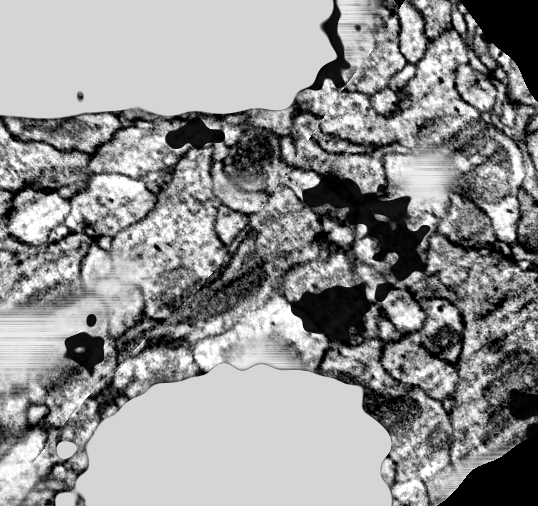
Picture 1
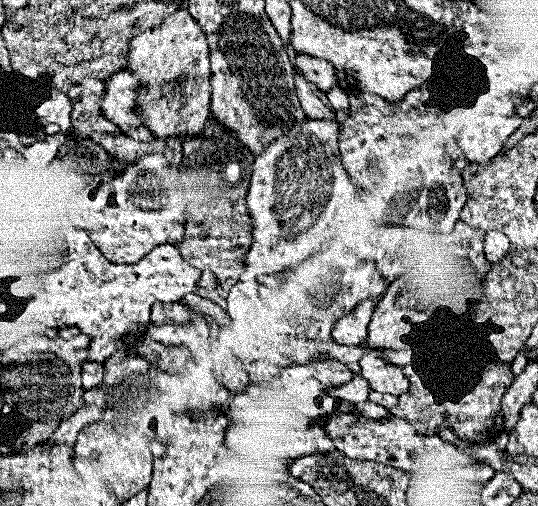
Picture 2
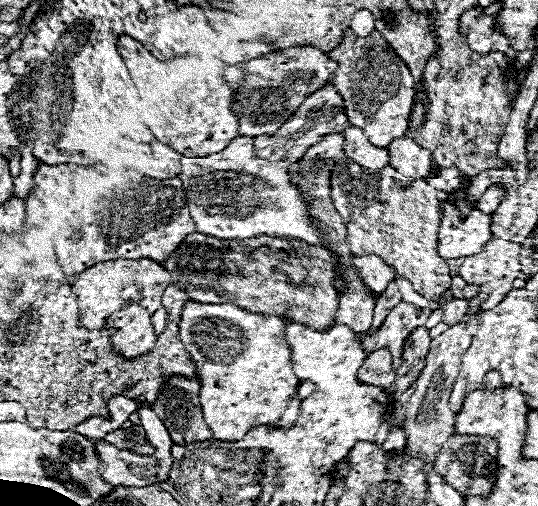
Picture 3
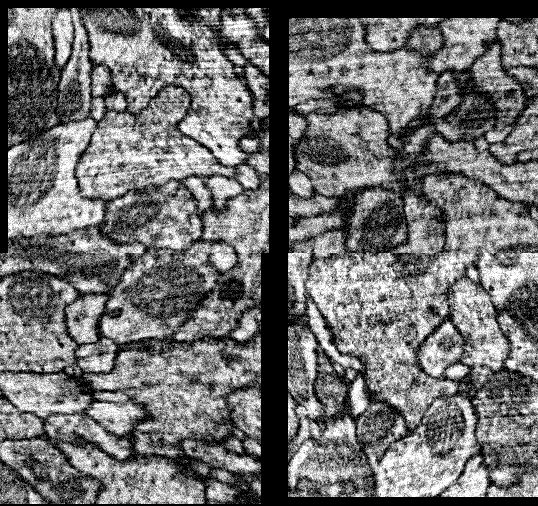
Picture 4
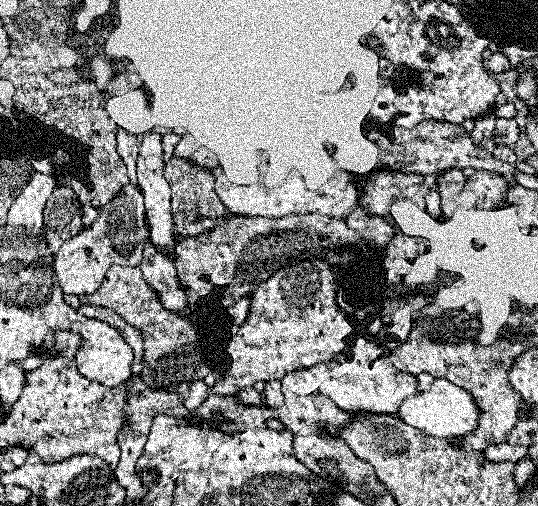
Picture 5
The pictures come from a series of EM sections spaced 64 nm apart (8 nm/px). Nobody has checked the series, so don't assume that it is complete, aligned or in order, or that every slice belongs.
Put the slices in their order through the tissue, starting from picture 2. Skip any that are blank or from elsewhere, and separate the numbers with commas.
2, 3, 4, 1, 5

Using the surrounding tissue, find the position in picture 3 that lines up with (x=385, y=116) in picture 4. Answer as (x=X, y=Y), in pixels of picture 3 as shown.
(x=364, y=437)

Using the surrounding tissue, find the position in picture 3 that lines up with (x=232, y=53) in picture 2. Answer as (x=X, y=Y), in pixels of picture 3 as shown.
(x=123, y=233)

